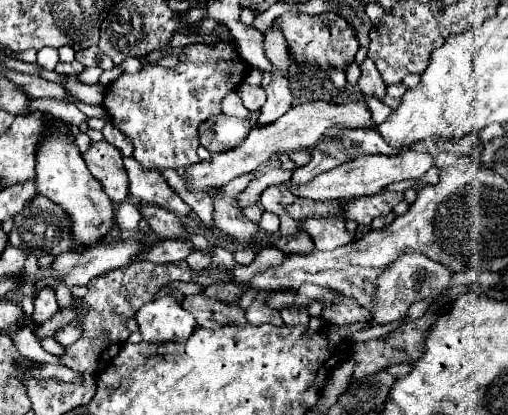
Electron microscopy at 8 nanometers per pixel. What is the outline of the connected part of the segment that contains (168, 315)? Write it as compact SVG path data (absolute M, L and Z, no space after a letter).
M155 297L145 303L137 315L139 333L145 341L169 343L185 341L195 329L193 315L185 311L173 297Z

